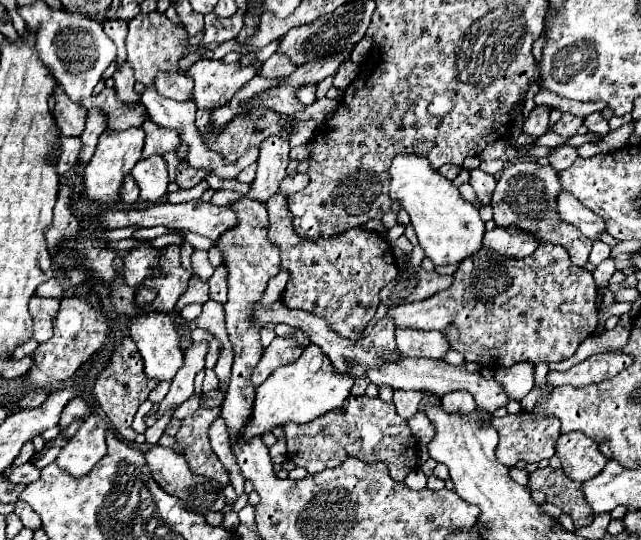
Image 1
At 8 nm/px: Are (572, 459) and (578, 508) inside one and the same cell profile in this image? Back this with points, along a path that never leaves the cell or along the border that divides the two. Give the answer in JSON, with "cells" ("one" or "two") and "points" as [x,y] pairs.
{"cells":"two","points":[[562,468],[564,468],[565,475],[567,475],[569,479],[572,479],[573,481],[582,484]]}

